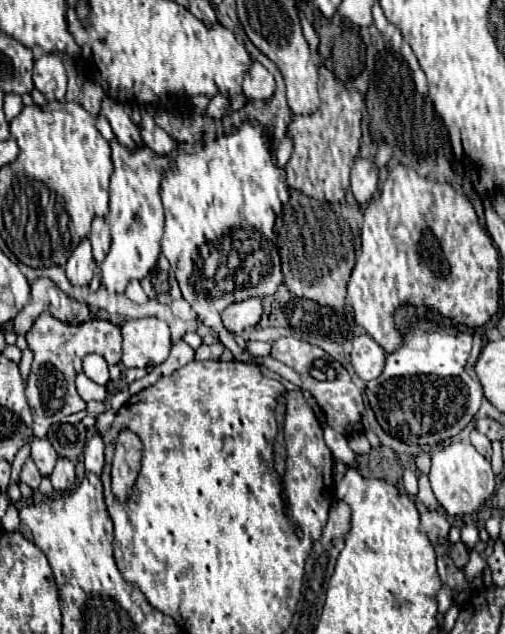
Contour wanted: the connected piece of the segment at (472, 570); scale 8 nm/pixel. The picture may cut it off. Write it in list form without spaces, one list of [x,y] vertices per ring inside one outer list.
[[[473,551],[473,553],[471,553],[471,561],[469,561],[469,563],[467,563],[467,567],[463,569],[463,571],[465,571],[465,575],[467,575],[467,581],[471,581],[477,573],[481,573],[481,571],[483,571],[483,567],[485,567],[485,561],[483,561],[483,559]]]

